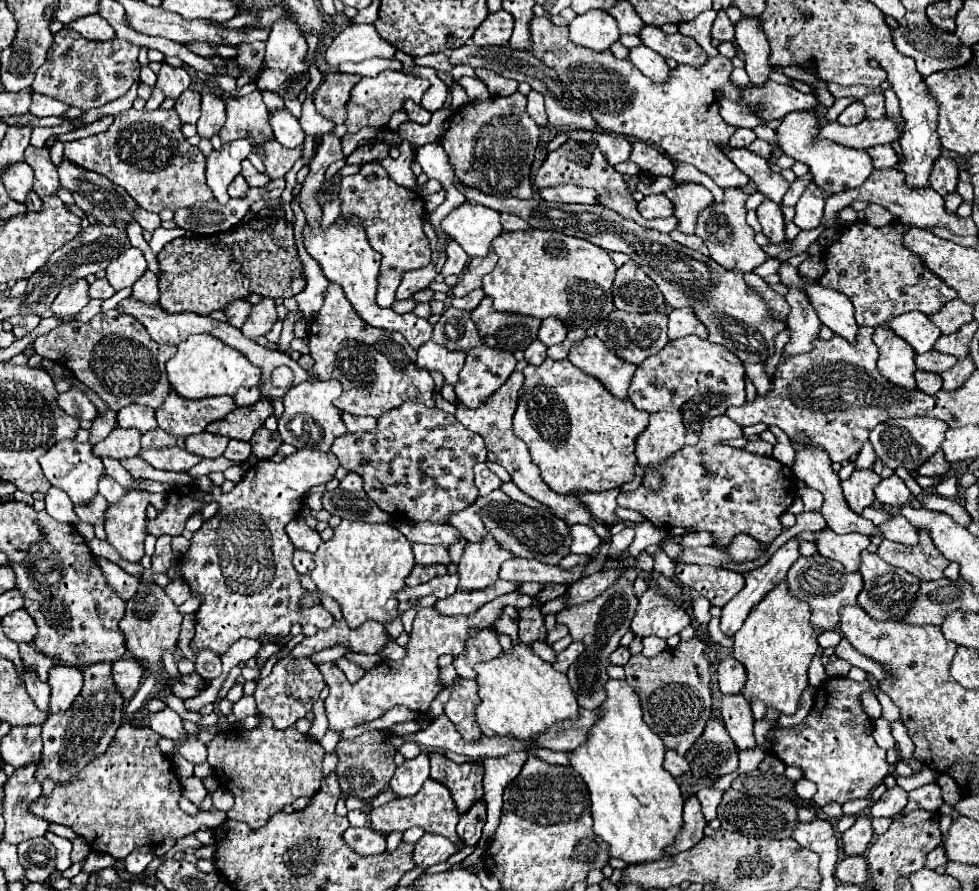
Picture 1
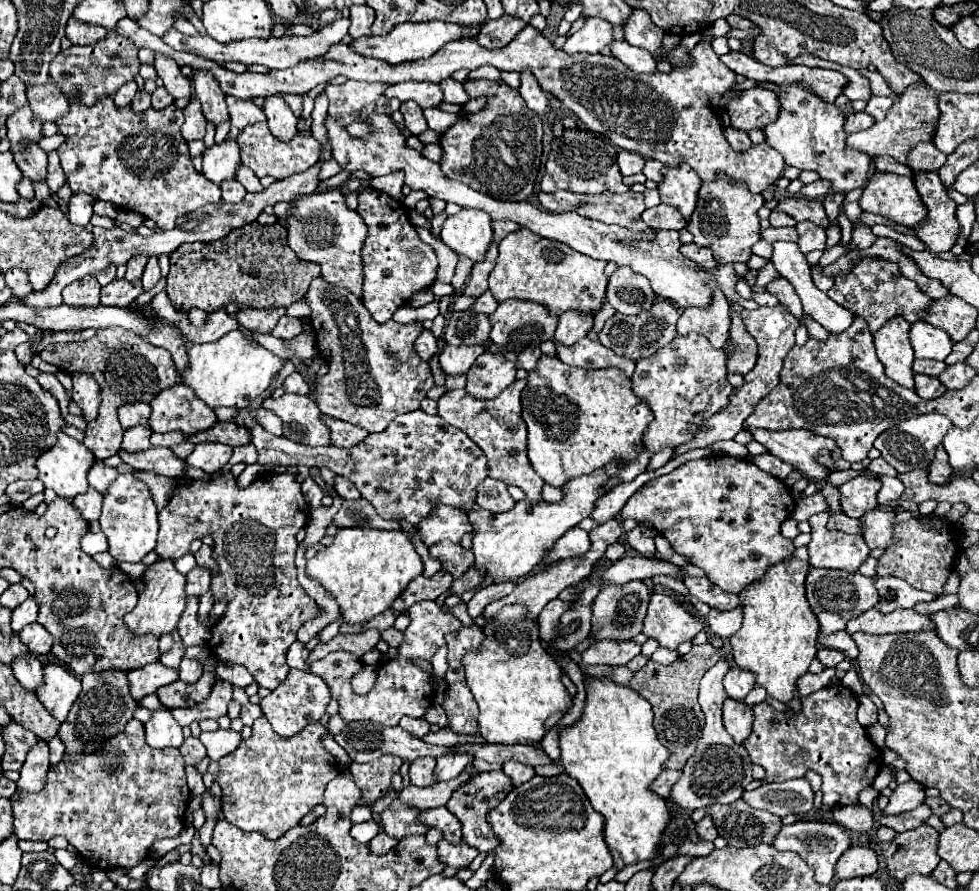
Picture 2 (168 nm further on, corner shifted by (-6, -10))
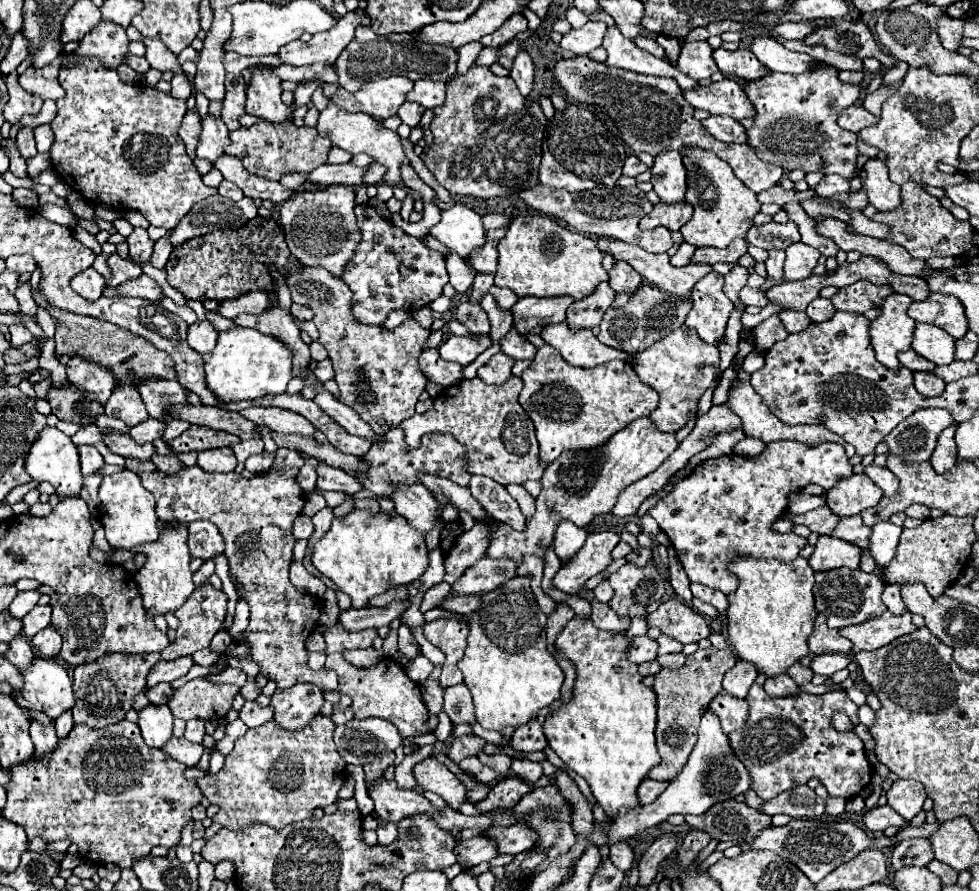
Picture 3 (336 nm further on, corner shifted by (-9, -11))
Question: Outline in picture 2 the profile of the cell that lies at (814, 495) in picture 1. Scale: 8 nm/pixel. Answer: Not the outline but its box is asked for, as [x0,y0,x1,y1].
[809,513,869,573]

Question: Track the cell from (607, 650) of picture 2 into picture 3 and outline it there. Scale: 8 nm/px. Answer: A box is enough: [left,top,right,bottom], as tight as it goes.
[628,636,658,664]

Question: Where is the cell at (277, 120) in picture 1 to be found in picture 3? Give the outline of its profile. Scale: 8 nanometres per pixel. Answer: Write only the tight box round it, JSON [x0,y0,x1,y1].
[246,72,292,122]

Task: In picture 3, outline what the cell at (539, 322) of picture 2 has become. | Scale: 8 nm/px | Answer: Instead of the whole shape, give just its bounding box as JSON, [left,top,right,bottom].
[512,296,574,336]

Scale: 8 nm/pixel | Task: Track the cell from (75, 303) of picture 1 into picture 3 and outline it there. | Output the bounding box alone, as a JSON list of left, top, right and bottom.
[72,268,104,300]

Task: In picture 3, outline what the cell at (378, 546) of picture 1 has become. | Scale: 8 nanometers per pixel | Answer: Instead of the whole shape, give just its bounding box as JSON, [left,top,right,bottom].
[312,508,428,608]

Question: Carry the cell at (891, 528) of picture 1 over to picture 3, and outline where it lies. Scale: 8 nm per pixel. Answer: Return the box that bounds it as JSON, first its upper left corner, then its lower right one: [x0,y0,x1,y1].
[830,516,872,550]

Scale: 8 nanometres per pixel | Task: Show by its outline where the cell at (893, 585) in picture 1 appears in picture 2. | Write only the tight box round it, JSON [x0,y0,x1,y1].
[875,577,935,613]

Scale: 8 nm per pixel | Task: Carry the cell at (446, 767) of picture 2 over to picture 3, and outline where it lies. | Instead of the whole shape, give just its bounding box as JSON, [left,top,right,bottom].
[448,734,486,762]

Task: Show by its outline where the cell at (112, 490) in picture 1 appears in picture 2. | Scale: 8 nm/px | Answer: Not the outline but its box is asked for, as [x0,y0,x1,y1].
[87,461,119,493]

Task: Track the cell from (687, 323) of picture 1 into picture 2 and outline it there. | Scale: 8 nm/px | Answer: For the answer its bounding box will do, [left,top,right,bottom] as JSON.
[677,289,731,349]

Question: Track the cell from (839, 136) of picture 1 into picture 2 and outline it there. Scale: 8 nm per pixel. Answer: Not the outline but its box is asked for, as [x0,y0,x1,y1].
[847,85,939,163]

